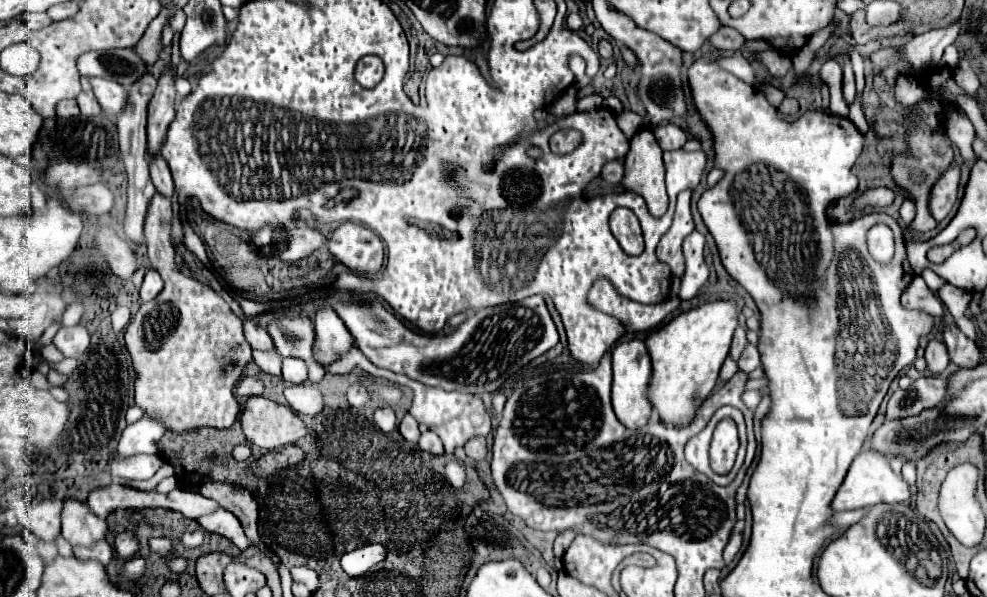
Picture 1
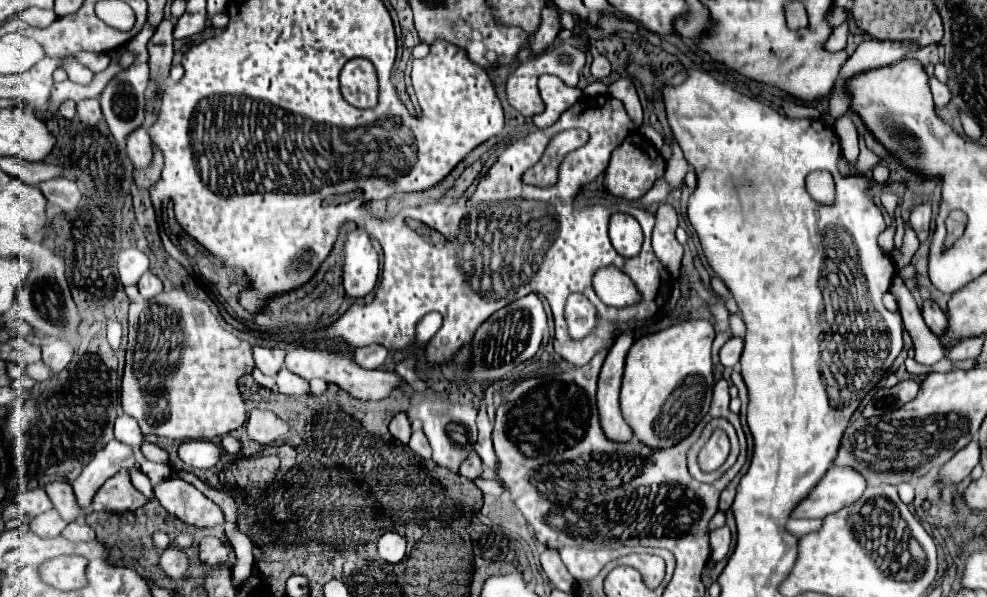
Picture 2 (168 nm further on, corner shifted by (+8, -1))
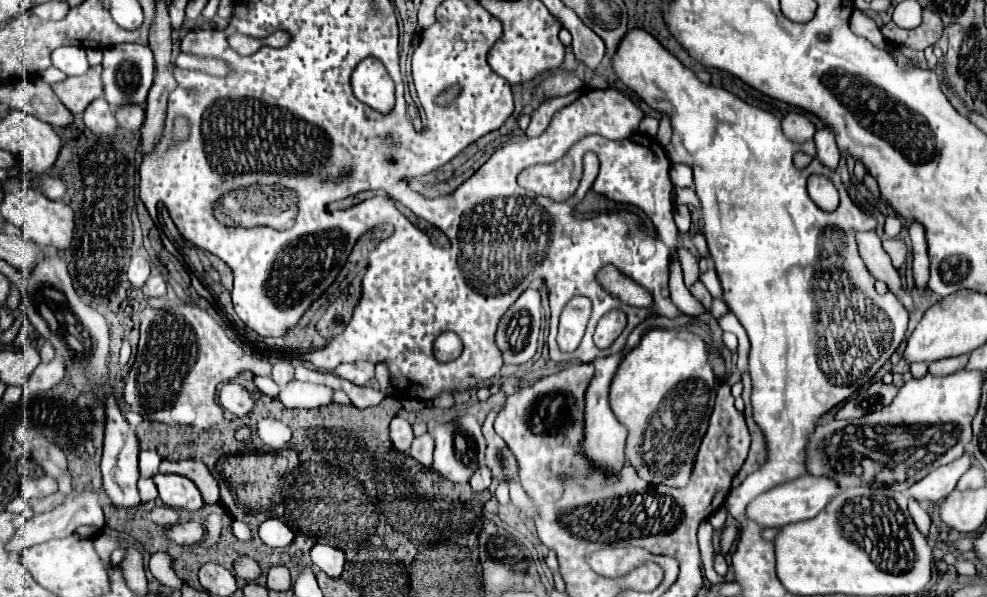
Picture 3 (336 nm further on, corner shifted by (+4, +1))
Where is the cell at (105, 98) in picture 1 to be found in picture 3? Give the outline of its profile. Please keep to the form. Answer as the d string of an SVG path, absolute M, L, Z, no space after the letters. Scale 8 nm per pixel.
M59 47L51 53L51 65L63 71L65 75L83 75L89 65L85 59L85 49L77 47Z

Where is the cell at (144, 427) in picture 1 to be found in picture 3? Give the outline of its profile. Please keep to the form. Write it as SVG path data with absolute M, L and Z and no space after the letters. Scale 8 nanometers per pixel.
M83 491L77 493L75 497L69 497L61 507L49 511L49 513L41 513L41 515L33 515L31 519L27 519L23 523L23 527L17 529L17 533L7 541L5 549L9 549L9 553L21 553L24 549L37 545L37 543L45 543L49 539L57 539L57 537L67 537L71 535L79 525L97 525L103 527L105 519L103 519L103 511L101 511L101 503L99 503L99 495L91 493L91 491Z

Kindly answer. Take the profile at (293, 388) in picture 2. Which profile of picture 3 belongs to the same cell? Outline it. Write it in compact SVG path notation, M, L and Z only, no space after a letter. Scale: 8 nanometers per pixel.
M291 381L287 387L279 391L277 397L285 407L301 407L301 409L319 409L333 403L333 391L325 385L313 385L303 381Z

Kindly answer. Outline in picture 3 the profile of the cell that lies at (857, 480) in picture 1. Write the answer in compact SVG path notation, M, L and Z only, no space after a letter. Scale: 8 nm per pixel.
M805 475L805 477L799 477L797 481L777 485L767 493L763 493L761 497L753 499L753 503L749 503L749 509L745 509L745 517L749 517L749 521L755 521L761 527L783 527L801 519L815 517L821 509L825 509L829 499L837 493L839 493L839 487L835 481L827 477Z

